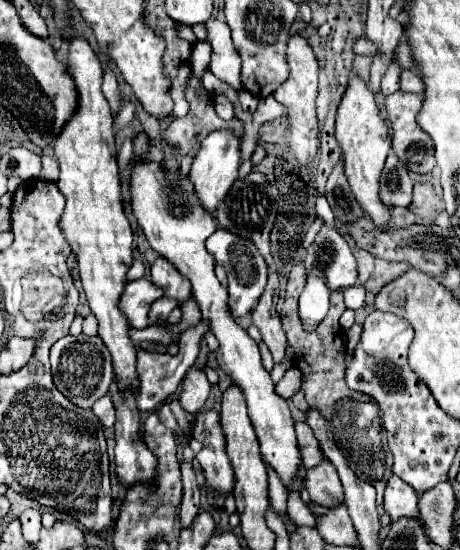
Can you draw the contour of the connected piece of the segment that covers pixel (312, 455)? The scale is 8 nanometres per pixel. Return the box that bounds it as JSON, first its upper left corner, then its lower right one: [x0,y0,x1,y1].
[296,422,324,468]

